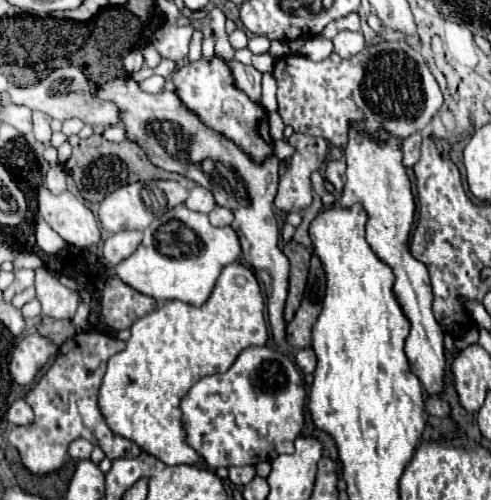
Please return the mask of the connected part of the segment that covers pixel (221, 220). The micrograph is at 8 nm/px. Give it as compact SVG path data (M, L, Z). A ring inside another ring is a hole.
M215 207L211 213L209 213L209 219L215 227L225 227L225 225L231 225L233 223L233 213L225 207Z

